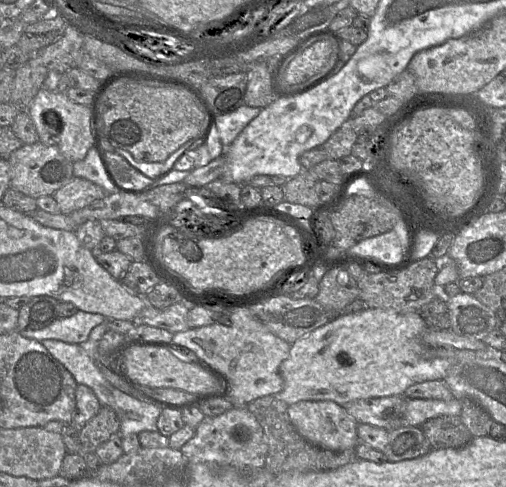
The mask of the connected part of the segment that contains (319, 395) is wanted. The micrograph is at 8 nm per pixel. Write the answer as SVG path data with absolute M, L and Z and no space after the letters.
M368 308L362 312L339 316L290 345L289 357L279 368L284 388L280 393L269 396L279 398L287 405L299 401L323 400L346 405L361 399L403 396L413 384L443 380L452 362L443 357L426 358L426 350L432 349L422 341L422 335L427 329L428 325L420 312L398 313L392 309Z

